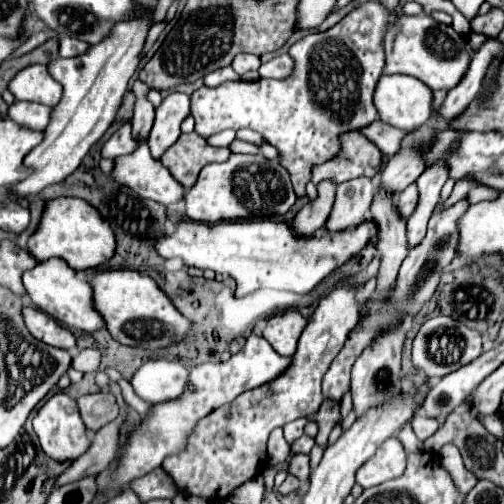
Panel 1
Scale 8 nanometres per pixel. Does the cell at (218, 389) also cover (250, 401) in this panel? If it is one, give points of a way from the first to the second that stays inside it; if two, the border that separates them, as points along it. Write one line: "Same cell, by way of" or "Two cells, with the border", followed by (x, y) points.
Two cells, with the border (198, 423), (207, 414), (223, 407), (225, 404), (230, 404), (245, 392), (255, 390), (255, 388), (260, 388), (265, 384), (270, 384), (281, 376)

